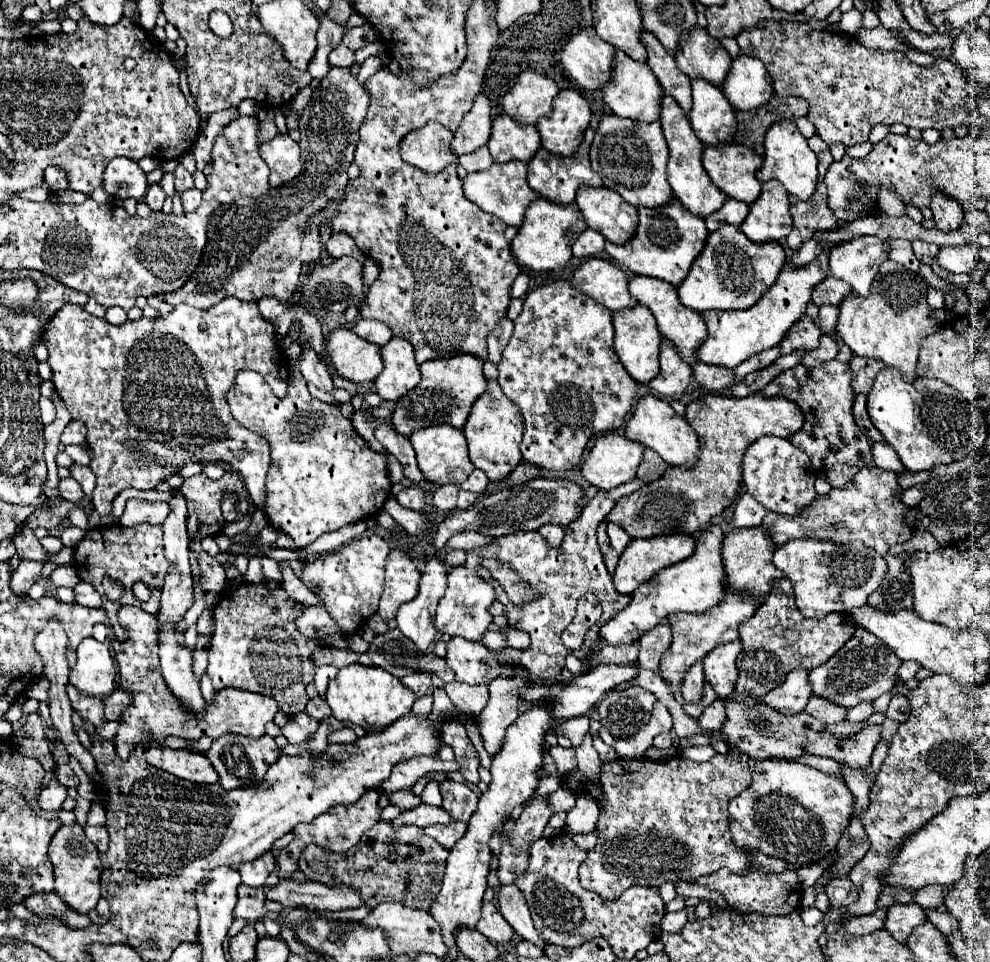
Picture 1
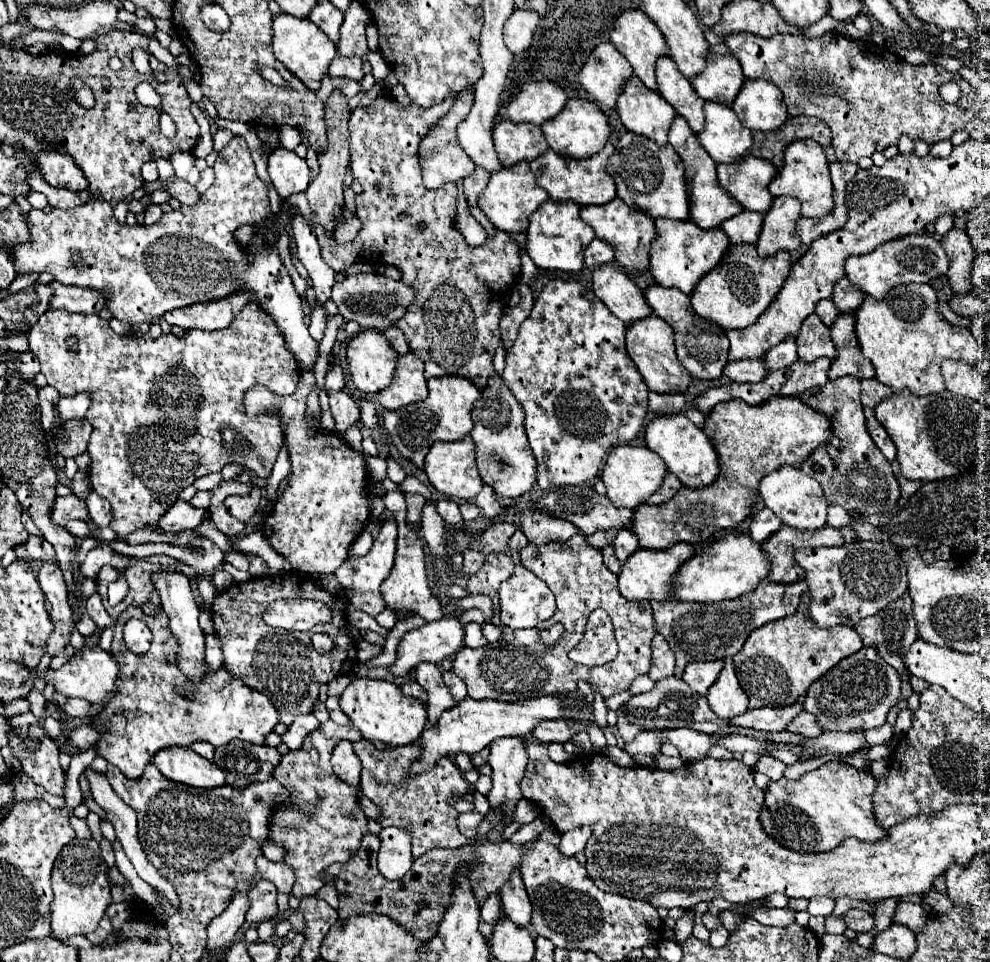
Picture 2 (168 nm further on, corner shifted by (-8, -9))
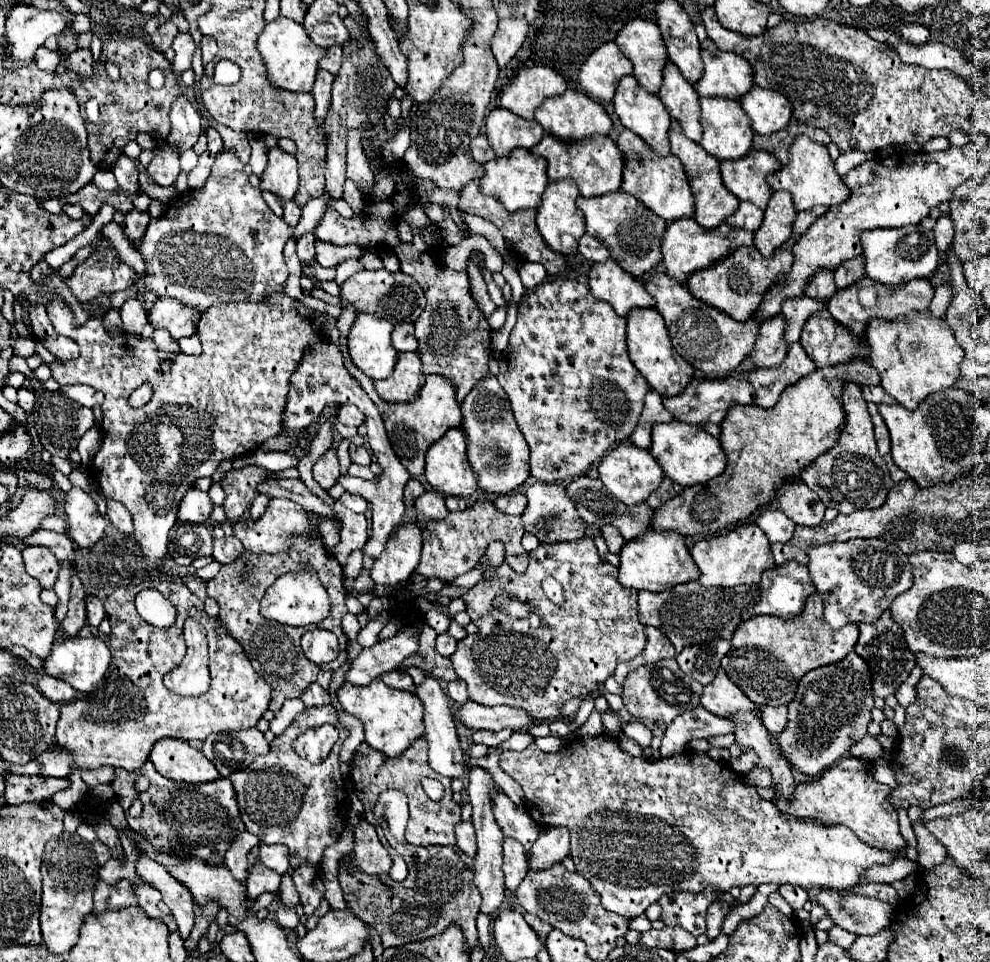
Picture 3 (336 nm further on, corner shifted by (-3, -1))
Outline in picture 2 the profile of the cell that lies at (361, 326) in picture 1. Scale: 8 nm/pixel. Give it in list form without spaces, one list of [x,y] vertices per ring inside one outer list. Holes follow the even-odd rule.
[[[390,327],[390,329],[386,329],[386,331],[384,331],[384,335],[390,339],[392,347],[394,347],[394,349],[396,349],[400,355],[406,355],[406,353],[410,353],[408,341],[406,341],[404,333],[402,333],[398,327]]]

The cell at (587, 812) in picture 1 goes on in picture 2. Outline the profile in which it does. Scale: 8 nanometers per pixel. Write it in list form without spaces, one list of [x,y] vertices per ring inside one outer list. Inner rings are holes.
[[[578,827],[578,829],[566,831],[566,833],[562,833],[562,837],[560,837],[558,849],[562,851],[562,855],[566,855],[566,857],[574,857],[576,853],[584,851],[586,841],[588,841],[590,835],[592,835],[592,831],[590,831],[588,827]]]

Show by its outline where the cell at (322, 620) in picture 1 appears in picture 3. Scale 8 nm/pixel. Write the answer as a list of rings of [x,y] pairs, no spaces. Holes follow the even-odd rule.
[[[323,629],[307,631],[301,639],[301,647],[305,655],[315,663],[329,663],[337,657],[337,637]]]

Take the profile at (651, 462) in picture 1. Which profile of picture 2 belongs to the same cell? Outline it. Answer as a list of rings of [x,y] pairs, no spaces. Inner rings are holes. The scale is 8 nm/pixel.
[[[666,473],[660,491],[656,491],[656,495],[652,495],[652,499],[648,499],[648,503],[650,503],[650,505],[662,505],[662,503],[670,501],[680,489],[682,489],[680,479],[678,479],[676,475],[672,475],[672,473]]]

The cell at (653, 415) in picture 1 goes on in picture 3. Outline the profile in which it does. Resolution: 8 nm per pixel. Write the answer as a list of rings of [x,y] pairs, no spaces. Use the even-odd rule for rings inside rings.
[[[673,419],[671,423],[653,425],[651,439],[653,439],[651,443],[653,457],[657,459],[657,463],[661,463],[665,475],[683,487],[705,483],[723,473],[725,469],[727,457],[721,449],[721,443],[715,437],[711,437],[703,427]]]

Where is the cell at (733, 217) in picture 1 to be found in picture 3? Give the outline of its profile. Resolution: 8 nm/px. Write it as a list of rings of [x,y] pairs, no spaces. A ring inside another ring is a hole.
[[[739,203],[739,209],[725,219],[727,225],[733,225],[733,227],[741,227],[745,231],[757,231],[759,229],[759,223],[763,219],[763,211],[759,207],[755,207],[753,203]]]

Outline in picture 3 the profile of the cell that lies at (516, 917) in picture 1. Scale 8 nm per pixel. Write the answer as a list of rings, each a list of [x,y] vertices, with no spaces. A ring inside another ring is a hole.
[[[507,839],[503,841],[503,873],[505,873],[505,887],[507,891],[515,893],[517,887],[521,885],[521,881],[525,879],[529,869],[527,857],[523,855],[523,847],[519,847],[519,843],[515,843],[515,839]]]

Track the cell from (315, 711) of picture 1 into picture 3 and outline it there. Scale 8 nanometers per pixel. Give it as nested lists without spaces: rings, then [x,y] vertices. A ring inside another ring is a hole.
[[[311,683],[311,687],[307,687],[307,691],[303,691],[301,701],[307,707],[321,707],[321,705],[329,705],[331,697],[323,687],[319,687],[319,683]]]

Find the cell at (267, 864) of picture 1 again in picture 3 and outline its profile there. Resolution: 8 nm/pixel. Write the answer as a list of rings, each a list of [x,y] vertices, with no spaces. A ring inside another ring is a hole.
[[[261,845],[259,847],[259,861],[269,869],[285,875],[289,871],[289,853],[283,845]]]

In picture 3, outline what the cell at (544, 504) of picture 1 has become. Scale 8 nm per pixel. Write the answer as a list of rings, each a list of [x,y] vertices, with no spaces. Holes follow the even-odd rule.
[[[581,475],[577,479],[573,479],[569,485],[567,485],[567,495],[571,501],[575,501],[575,507],[577,507],[577,513],[581,515],[581,519],[587,523],[587,525],[613,525],[621,531],[621,535],[631,541],[631,539],[637,539],[645,529],[649,529],[649,523],[651,523],[651,517],[653,517],[653,509],[647,505],[647,503],[639,503],[639,505],[633,505],[633,507],[627,507],[623,505],[619,499],[615,499],[607,487],[601,483],[601,479],[591,479],[587,475]]]

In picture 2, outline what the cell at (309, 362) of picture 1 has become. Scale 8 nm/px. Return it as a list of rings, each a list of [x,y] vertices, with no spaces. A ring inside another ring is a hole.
[[[344,391],[330,393],[330,411],[332,411],[332,417],[336,421],[334,433],[340,437],[344,437],[344,433],[360,421],[358,403]]]

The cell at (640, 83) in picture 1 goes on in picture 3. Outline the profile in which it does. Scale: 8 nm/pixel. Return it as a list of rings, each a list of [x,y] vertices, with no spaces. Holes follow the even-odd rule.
[[[627,75],[619,81],[617,91],[615,91],[615,113],[619,117],[619,121],[633,133],[639,133],[641,139],[645,139],[655,151],[659,151],[659,155],[669,155],[669,139],[667,139],[667,129],[671,123],[671,115],[667,111],[667,107],[657,99],[655,93],[643,91],[643,87],[639,87],[637,79],[633,75]]]

